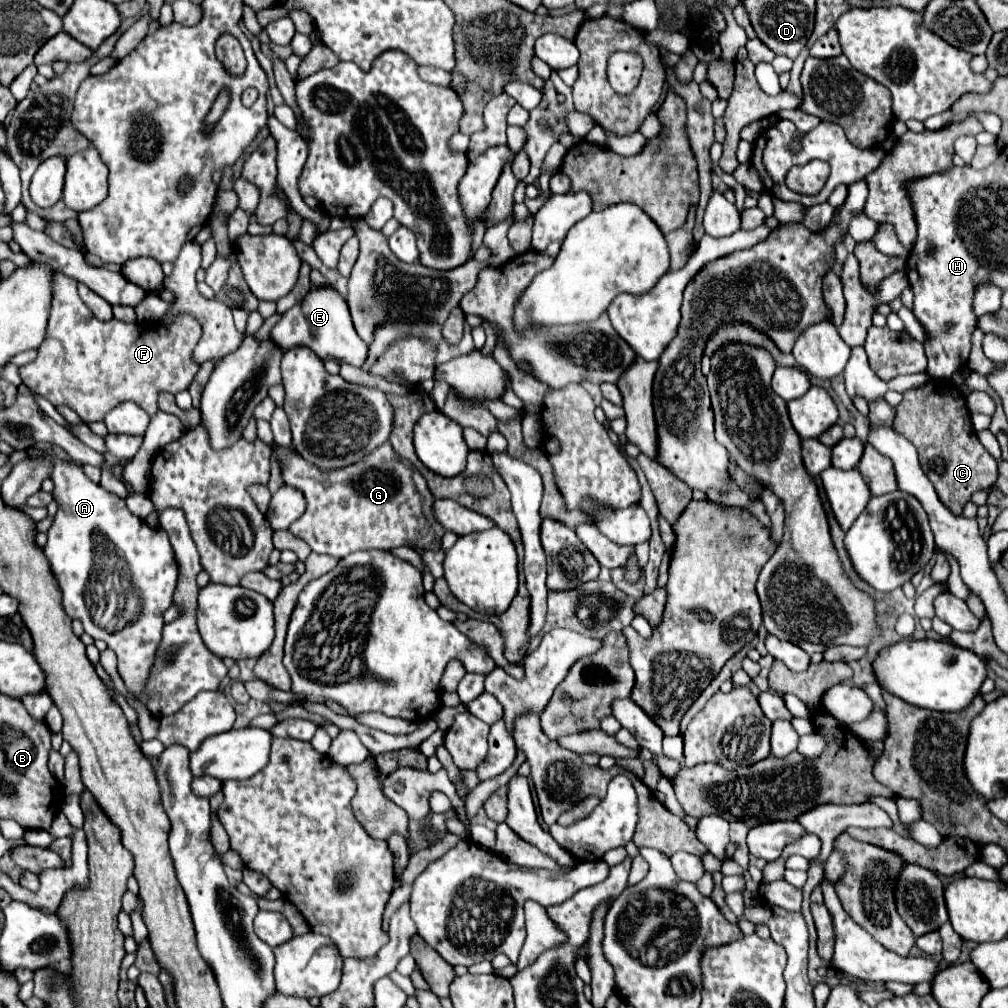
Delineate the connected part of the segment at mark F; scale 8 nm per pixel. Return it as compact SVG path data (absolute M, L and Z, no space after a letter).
M54 272L52 276L52 308L50 308L50 324L48 334L42 346L38 348L38 358L26 366L20 368L22 382L48 398L54 406L66 404L70 406L84 424L102 420L106 412L110 412L116 404L122 404L126 400L136 402L142 406L150 416L156 414L158 408L158 394L170 392L178 394L182 390L188 390L192 384L200 364L194 362L192 352L202 336L202 326L194 316L176 316L168 326L156 326L156 328L140 328L138 322L122 322L122 320L98 320L90 308L82 302L78 294L78 282L62 276L60 272Z

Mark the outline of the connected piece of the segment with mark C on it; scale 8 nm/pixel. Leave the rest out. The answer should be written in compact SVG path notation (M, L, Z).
M928 380L928 384L922 384L914 390L906 390L902 394L902 402L896 406L894 428L916 446L922 470L926 472L926 476L934 484L942 504L946 504L946 508L952 514L956 514L956 516L962 514L964 504L970 500L970 496L974 492L990 490L994 486L994 482L998 478L998 462L978 442L976 432L974 432L972 422L970 422L970 412L966 408L966 398L958 390L958 386L952 384L950 380Z

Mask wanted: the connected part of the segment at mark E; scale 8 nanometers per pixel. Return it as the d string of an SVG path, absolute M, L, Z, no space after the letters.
M312 288L302 302L282 314L282 320L272 328L270 338L284 350L306 346L320 360L336 360L346 362L350 366L360 368L368 356L368 344L362 344L362 338L354 332L354 324L350 324L350 312L346 302L334 288Z

